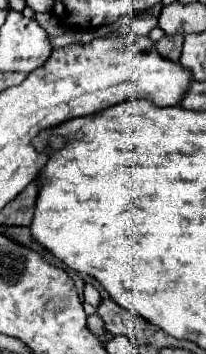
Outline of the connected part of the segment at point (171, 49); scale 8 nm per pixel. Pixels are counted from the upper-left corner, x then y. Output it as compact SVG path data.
M164 35L160 41L156 41L156 49L164 59L170 59L176 63L182 51L182 41L184 41L182 35L170 35L170 37Z

